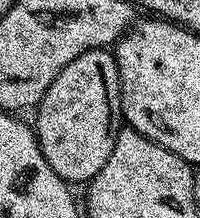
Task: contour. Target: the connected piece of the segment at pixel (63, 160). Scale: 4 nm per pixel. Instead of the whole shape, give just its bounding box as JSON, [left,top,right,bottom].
[33,48,124,186]

